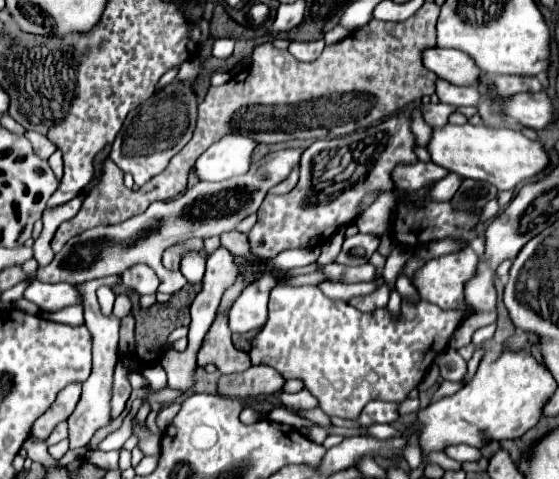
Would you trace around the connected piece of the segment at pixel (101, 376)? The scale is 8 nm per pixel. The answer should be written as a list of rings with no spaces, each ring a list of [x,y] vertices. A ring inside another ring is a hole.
[[[104,277],[104,279],[96,279],[96,281],[88,281],[82,283],[82,293],[84,293],[84,321],[86,327],[90,329],[92,337],[94,337],[94,347],[92,347],[92,355],[94,355],[94,367],[90,377],[82,383],[82,399],[76,407],[76,411],[70,415],[68,419],[68,427],[70,427],[70,449],[78,449],[84,447],[98,429],[106,427],[112,423],[110,417],[110,389],[112,389],[112,381],[114,381],[114,367],[118,363],[120,355],[118,352],[120,320],[114,316],[106,317],[102,315],[100,305],[96,296],[96,289],[100,285],[116,285],[120,281],[120,277]]]

